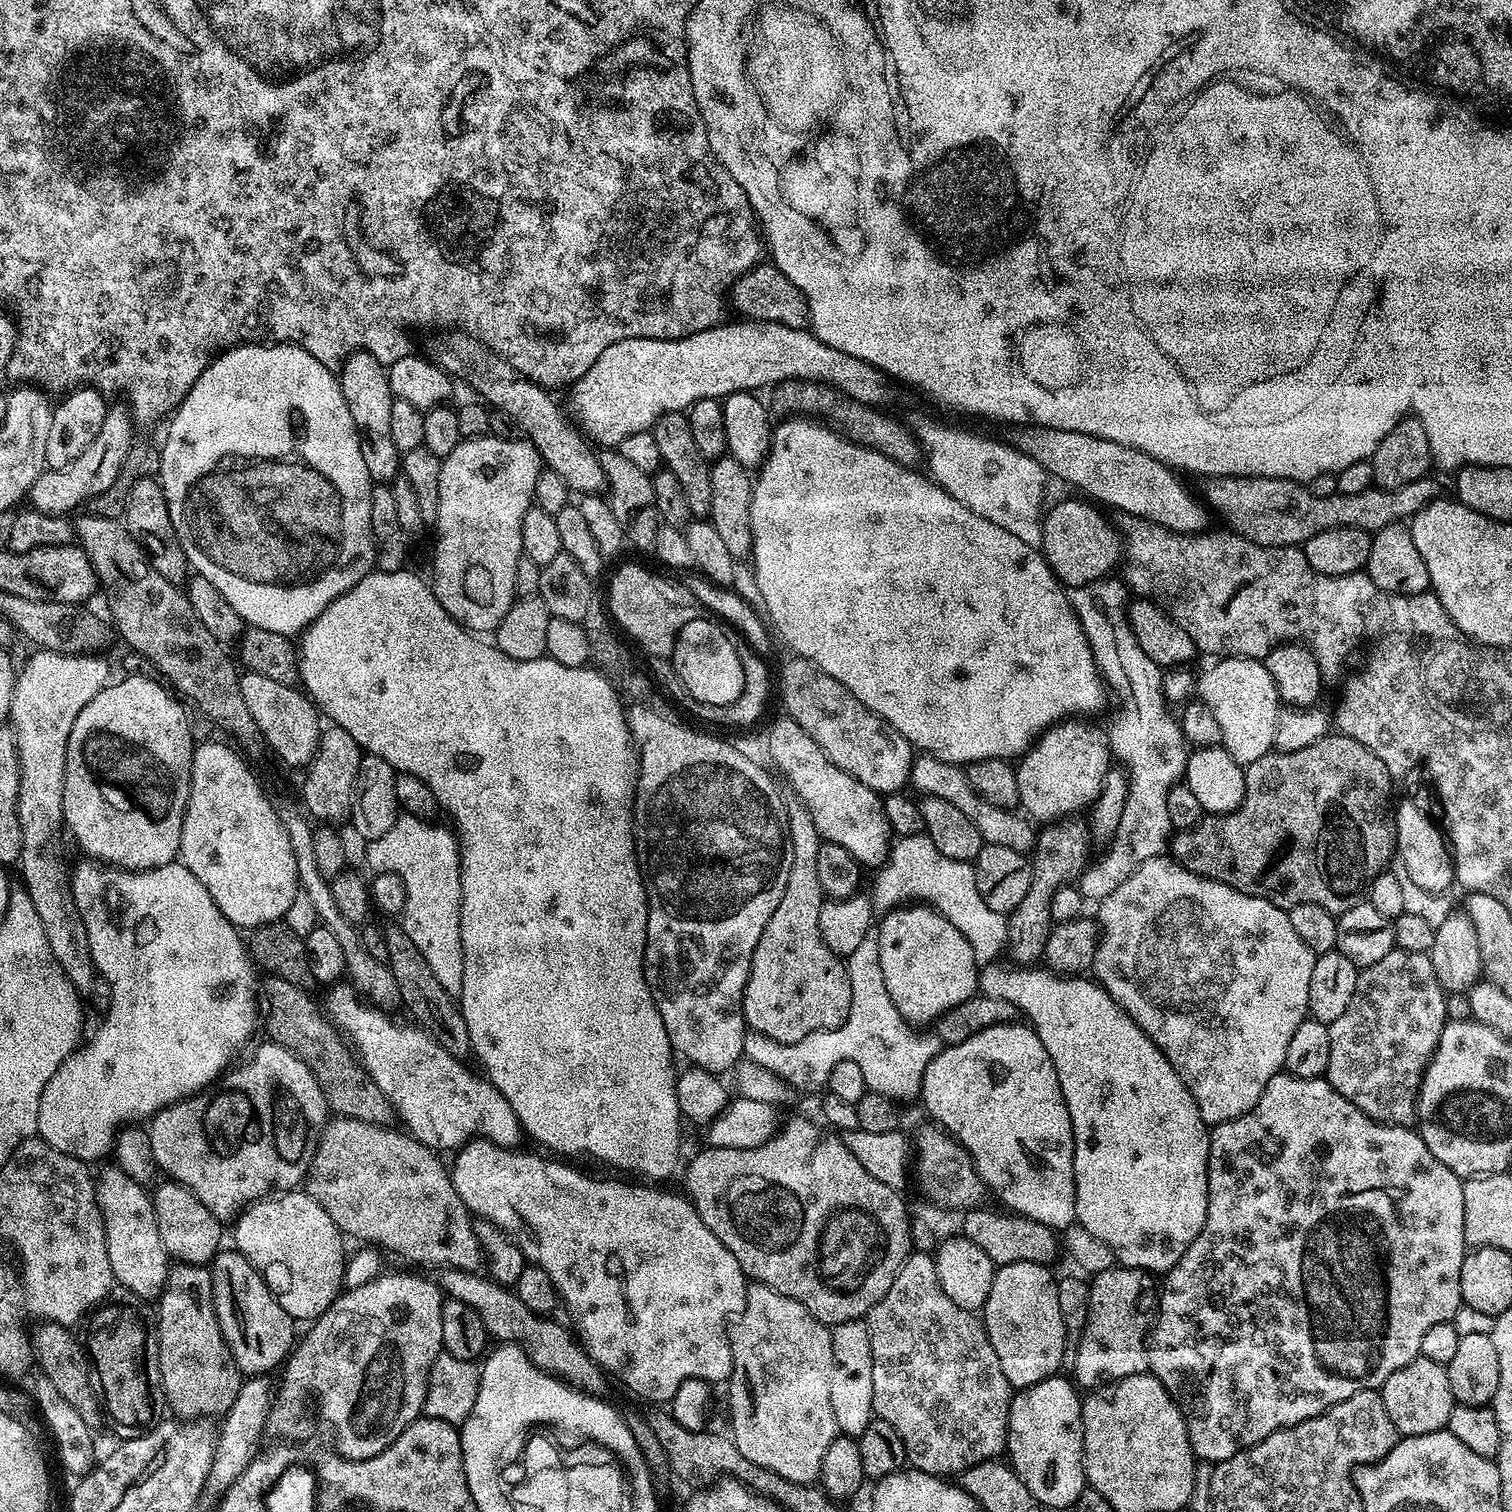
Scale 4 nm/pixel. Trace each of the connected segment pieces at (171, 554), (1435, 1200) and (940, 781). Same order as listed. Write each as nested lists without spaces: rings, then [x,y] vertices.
[[[147,476],[136,480],[131,488],[127,489],[126,499],[122,505],[123,523],[129,534],[136,537],[140,547],[146,553],[149,564],[166,578],[166,582],[180,586],[189,579],[190,565],[186,554],[180,545],[180,539],[176,536],[174,522],[170,522],[170,510],[166,502],[164,487],[160,485],[159,479]]]
[[[1287,1074],[1270,1078],[1270,1082],[1266,1082],[1266,1090],[1262,1090],[1262,1098],[1258,1098],[1254,1110],[1250,1110],[1230,1122],[1222,1122],[1215,1125],[1211,1129],[1208,1141],[1210,1142],[1210,1154],[1208,1155],[1208,1209],[1206,1210],[1206,1222],[1202,1226],[1198,1238],[1194,1238],[1194,1242],[1190,1242],[1186,1254],[1182,1254],[1182,1258],[1178,1258],[1175,1266],[1169,1268],[1163,1277],[1163,1280],[1165,1280],[1164,1284],[1162,1280],[1162,1291],[1158,1296],[1158,1311],[1154,1317],[1154,1323],[1146,1343],[1148,1345],[1148,1372],[1156,1376],[1158,1382],[1162,1382],[1162,1386],[1170,1393],[1176,1405],[1180,1407],[1180,1411],[1184,1413],[1184,1421],[1186,1422],[1186,1430],[1188,1431],[1193,1454],[1201,1461],[1212,1460],[1211,1462],[1219,1462],[1244,1451],[1245,1448],[1253,1448],[1258,1442],[1262,1442],[1267,1436],[1274,1434],[1278,1430],[1300,1424],[1304,1420],[1309,1420],[1315,1416],[1321,1416],[1333,1404],[1341,1404],[1346,1398],[1350,1398],[1362,1390],[1367,1388],[1378,1390],[1384,1385],[1386,1378],[1390,1378],[1390,1374],[1394,1374],[1394,1370],[1402,1370],[1402,1366],[1406,1366],[1420,1355],[1422,1338],[1426,1334],[1426,1330],[1430,1330],[1430,1326],[1447,1324],[1454,1318],[1454,1314],[1462,1307],[1460,1271],[1466,1255],[1466,1245],[1464,1243],[1464,1199],[1462,1198],[1464,1185],[1461,1177],[1455,1176],[1445,1164],[1438,1162],[1438,1158],[1434,1158],[1434,1154],[1430,1154],[1430,1150],[1423,1138],[1420,1137],[1419,1131],[1413,1130],[1408,1126],[1379,1124],[1377,1120],[1370,1119],[1365,1112],[1358,1110],[1358,1106],[1354,1106],[1354,1102],[1342,1098],[1342,1094],[1338,1094],[1338,1090],[1334,1090],[1334,1086],[1330,1086],[1327,1079],[1324,1078],[1307,1080],[1306,1078],[1298,1078]]]
[[[927,754],[917,755],[912,762],[910,784],[913,789],[916,787],[920,794],[946,798],[946,802],[950,802],[956,809],[962,810],[962,814],[966,814],[966,818],[970,818],[972,825],[978,829],[978,834],[982,834],[985,844],[1006,846],[1010,850],[1018,850],[1025,854],[1031,853],[1035,848],[1038,832],[1033,821],[1027,815],[1011,808],[990,806],[990,802],[983,800],[968,785],[965,769],[961,765],[937,760],[936,757]]]

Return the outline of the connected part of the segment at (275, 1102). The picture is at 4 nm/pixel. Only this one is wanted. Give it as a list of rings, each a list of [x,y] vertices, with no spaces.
[[[264,1042],[264,1045],[253,1054],[252,1060],[246,1061],[241,1068],[235,1068],[233,1067],[211,1090],[201,1090],[194,1096],[178,1100],[175,1104],[169,1104],[167,1108],[151,1117],[146,1128],[150,1138],[150,1150],[154,1150],[154,1162],[157,1169],[163,1175],[165,1172],[168,1175],[165,1177],[169,1181],[190,1189],[194,1194],[194,1198],[198,1198],[198,1202],[202,1202],[202,1206],[206,1206],[206,1210],[210,1210],[210,1214],[214,1214],[222,1222],[231,1221],[239,1216],[249,1204],[255,1204],[256,1201],[265,1199],[265,1197],[277,1190],[292,1190],[305,1183],[308,1167],[312,1164],[312,1155],[316,1153],[316,1144],[320,1141],[320,1133],[330,1112],[322,1090],[318,1086],[314,1074],[310,1074],[306,1062],[299,1060],[294,1053],[283,1048],[281,1044]]]

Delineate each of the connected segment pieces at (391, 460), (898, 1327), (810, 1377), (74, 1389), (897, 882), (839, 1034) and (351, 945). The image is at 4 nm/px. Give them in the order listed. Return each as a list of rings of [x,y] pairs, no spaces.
[[[361,350],[347,356],[339,369],[338,379],[342,398],[346,398],[346,406],[350,406],[350,418],[354,418],[354,426],[360,431],[360,445],[366,470],[377,485],[387,485],[401,475],[402,459],[402,453],[398,446],[394,446],[394,438],[390,434],[390,406],[394,397],[388,381],[388,369],[385,364],[378,362],[378,358]]]
[[[913,1251],[908,1261],[898,1270],[890,1290],[886,1290],[886,1298],[878,1302],[868,1311],[866,1317],[870,1334],[870,1354],[874,1366],[874,1394],[872,1395],[872,1411],[881,1420],[885,1420],[898,1432],[905,1446],[907,1463],[917,1472],[925,1472],[941,1478],[956,1478],[976,1464],[997,1459],[1008,1447],[1008,1419],[1014,1389],[1006,1382],[1006,1374],[1002,1374],[1002,1362],[998,1362],[998,1354],[994,1354],[994,1346],[990,1346],[990,1338],[984,1329],[983,1319],[970,1310],[962,1310],[942,1290],[942,1282],[938,1282],[938,1270],[935,1259],[929,1253]]]
[[[752,1282],[747,1289],[744,1306],[728,1329],[732,1355],[732,1374],[726,1384],[728,1408],[732,1411],[730,1438],[738,1446],[742,1458],[790,1482],[808,1486],[819,1477],[822,1457],[838,1435],[834,1406],[830,1406],[830,1378],[836,1369],[832,1328],[810,1314],[802,1302],[770,1286]]]
[[[44,1322],[39,1325],[40,1328],[35,1329],[32,1336],[32,1346],[34,1349],[34,1360],[42,1371],[43,1379],[49,1380],[54,1386],[54,1390],[58,1390],[58,1394],[62,1394],[62,1398],[66,1398],[66,1402],[70,1402],[70,1406],[74,1406],[74,1410],[78,1410],[78,1414],[82,1417],[82,1422],[86,1422],[86,1426],[93,1430],[99,1430],[106,1422],[106,1412],[102,1407],[101,1397],[98,1395],[97,1385],[94,1383],[94,1369],[90,1363],[90,1357],[86,1351],[85,1345],[80,1344],[71,1336],[69,1329],[62,1324],[53,1324]]]
[[[926,834],[922,836],[902,836],[893,843],[887,860],[880,865],[872,880],[870,901],[877,913],[887,914],[901,906],[915,902],[941,912],[970,942],[977,965],[991,964],[996,956],[1005,951],[1008,937],[1008,922],[1005,913],[990,910],[978,894],[975,867],[967,860],[946,858],[938,846]]]
[[[874,938],[863,940],[854,949],[854,954],[850,954],[846,958],[846,963],[852,1001],[850,1002],[850,1014],[846,1018],[846,1022],[842,1022],[842,1026],[831,1028],[829,1032],[806,1034],[806,1038],[789,1044],[771,1040],[761,1032],[748,1030],[744,1034],[744,1056],[749,1061],[775,1073],[776,1076],[781,1076],[794,1088],[798,1090],[805,1088],[808,1092],[818,1091],[817,1093],[827,1085],[830,1070],[834,1070],[834,1066],[838,1066],[838,1062],[843,1060],[855,1062],[866,1077],[866,1086],[870,1092],[877,1092],[897,1102],[912,1099],[915,1101],[920,1095],[926,1066],[930,1066],[930,1062],[941,1050],[940,1038],[935,1034],[918,1036],[915,1033],[917,1031],[902,1018],[902,1014],[898,1014],[898,1006],[894,1006],[894,1002],[890,999],[890,993],[886,990],[886,978],[882,978],[882,958],[878,958],[878,942]]]
[[[285,815],[283,817],[284,828],[288,831],[290,846],[294,850],[299,887],[306,894],[310,894],[310,902],[314,902],[314,910],[322,921],[323,927],[329,928],[334,933],[334,938],[338,938],[342,954],[346,954],[346,966],[348,967],[346,976],[352,987],[369,1005],[381,1010],[392,1010],[390,1008],[400,1004],[398,982],[394,982],[394,974],[388,968],[387,963],[374,958],[370,954],[370,950],[366,950],[363,935],[358,931],[357,925],[346,922],[346,918],[342,918],[342,914],[339,913],[338,906],[334,906],[332,885],[326,878],[322,878],[322,874],[318,874],[317,866],[314,863],[313,825],[303,815],[301,816]]]

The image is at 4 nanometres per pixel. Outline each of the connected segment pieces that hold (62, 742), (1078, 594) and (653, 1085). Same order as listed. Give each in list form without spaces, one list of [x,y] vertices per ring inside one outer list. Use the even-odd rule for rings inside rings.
[[[43,650],[33,651],[33,656],[24,664],[24,669],[19,669],[18,675],[15,677],[12,686],[12,711],[10,713],[10,727],[12,733],[16,735],[16,753],[18,754],[18,762],[20,763],[20,781],[18,782],[18,798],[16,799],[16,813],[18,814],[18,822],[22,830],[22,850],[18,861],[18,869],[20,868],[20,876],[22,886],[30,894],[30,902],[34,902],[34,910],[38,910],[38,918],[42,918],[42,930],[46,930],[46,942],[50,942],[50,950],[52,957],[56,959],[56,964],[62,966],[62,970],[66,974],[66,978],[70,978],[70,982],[75,986],[77,992],[88,994],[92,989],[92,984],[98,979],[96,965],[92,963],[92,951],[90,950],[90,942],[86,934],[86,926],[82,922],[82,914],[78,914],[78,906],[74,902],[74,894],[72,893],[72,877],[70,875],[70,864],[66,859],[61,845],[62,830],[66,827],[64,823],[64,771],[66,770],[66,746],[70,738],[70,730],[74,730],[74,722],[78,718],[78,714],[82,714],[82,706],[86,706],[86,702],[90,702],[90,698],[94,698],[94,694],[101,692],[109,683],[108,664],[99,655],[68,655],[64,652],[45,652]]]
[[[1096,580],[1093,584],[1071,589],[1068,592],[1068,600],[1072,603],[1076,617],[1082,622],[1082,630],[1086,634],[1101,677],[1110,689],[1111,695],[1113,692],[1120,699],[1120,709],[1117,710],[1116,717],[1112,720],[1112,728],[1109,727],[1107,733],[1112,755],[1117,761],[1121,760],[1119,763],[1128,779],[1126,806],[1123,807],[1121,825],[1104,852],[1108,853],[1098,864],[1091,863],[1085,867],[1078,877],[1078,887],[1085,901],[1099,902],[1105,900],[1114,890],[1118,890],[1118,886],[1122,886],[1122,882],[1126,882],[1126,878],[1130,878],[1130,874],[1134,874],[1134,870],[1142,866],[1142,862],[1155,856],[1163,856],[1169,851],[1170,837],[1174,829],[1170,822],[1170,814],[1166,811],[1166,794],[1175,784],[1181,783],[1184,767],[1188,765],[1190,748],[1184,739],[1177,717],[1168,713],[1169,701],[1164,694],[1165,673],[1160,665],[1146,658],[1146,650],[1138,646],[1138,638],[1134,638],[1134,630],[1130,630],[1126,600],[1115,596],[1111,586],[1104,580]]]
[[[373,570],[367,576],[363,576],[355,586],[344,596],[338,597],[313,624],[309,624],[303,633],[304,641],[298,644],[298,676],[305,693],[318,705],[319,711],[325,717],[328,716],[335,727],[346,730],[354,742],[369,756],[377,756],[396,769],[397,773],[405,772],[414,774],[414,778],[422,778],[434,790],[434,798],[438,798],[441,809],[452,819],[451,827],[457,844],[460,846],[460,933],[462,934],[462,990],[458,993],[460,1013],[464,1015],[466,1030],[470,1030],[470,1042],[474,1056],[484,1063],[483,1071],[492,1085],[498,1089],[510,1102],[521,1129],[528,1132],[540,1144],[553,1148],[556,1152],[585,1152],[604,1164],[613,1164],[616,1168],[626,1168],[634,1172],[642,1172],[646,1176],[668,1176],[676,1168],[680,1160],[680,1124],[682,1117],[678,1106],[678,1094],[676,1093],[676,1078],[678,1068],[672,1065],[674,1049],[670,1038],[666,1034],[666,1026],[662,1022],[662,1014],[658,1014],[658,1006],[650,994],[650,986],[644,977],[644,943],[646,942],[646,926],[648,925],[648,895],[644,889],[644,878],[640,870],[640,863],[636,860],[636,838],[631,827],[624,828],[624,819],[630,816],[629,805],[624,805],[624,764],[633,763],[634,741],[631,732],[628,731],[626,708],[615,688],[595,667],[567,668],[558,662],[549,660],[531,660],[530,662],[518,662],[496,649],[495,643],[483,644],[483,639],[477,638],[473,633],[464,629],[457,620],[452,620],[446,610],[442,610],[442,602],[432,593],[432,585],[427,579],[415,576],[409,570],[398,572],[381,572]]]

